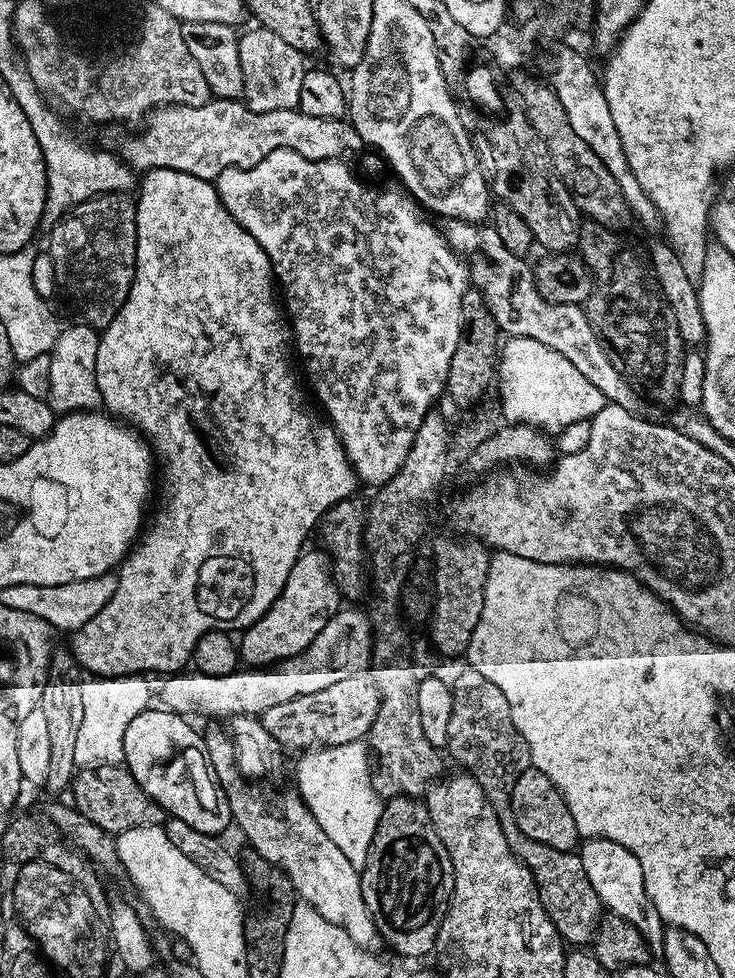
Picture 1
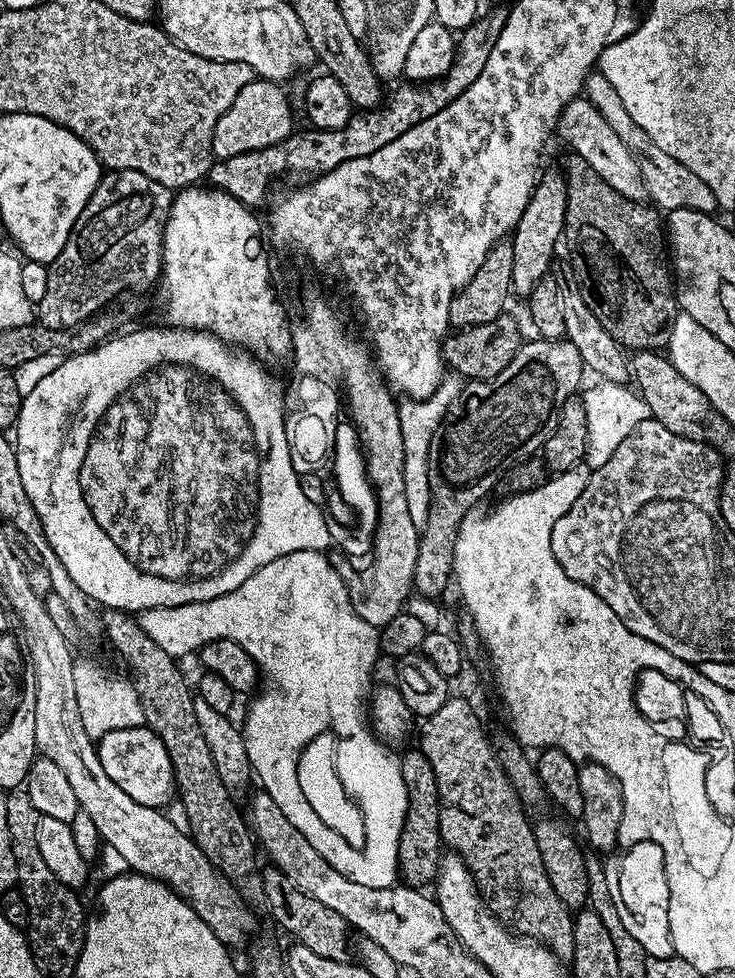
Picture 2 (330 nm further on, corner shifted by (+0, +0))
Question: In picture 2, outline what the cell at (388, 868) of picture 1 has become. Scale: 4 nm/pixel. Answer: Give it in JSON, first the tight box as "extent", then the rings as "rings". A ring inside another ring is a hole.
{"extent":[398,746,442,889],"rings":[[[412,746],[409,752],[401,751],[398,759],[402,770],[402,782],[408,784],[408,809],[398,842],[400,851],[398,876],[407,887],[423,889],[424,884],[431,885],[435,881],[442,859],[438,782],[434,778],[434,766],[430,766],[430,758],[426,758],[426,754],[420,751],[419,747]]]}

